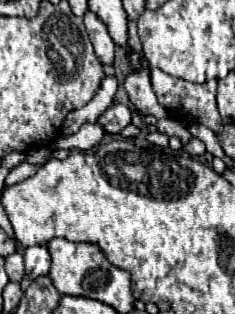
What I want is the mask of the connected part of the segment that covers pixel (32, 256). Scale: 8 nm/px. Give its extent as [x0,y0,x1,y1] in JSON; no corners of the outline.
[25,245,51,281]

